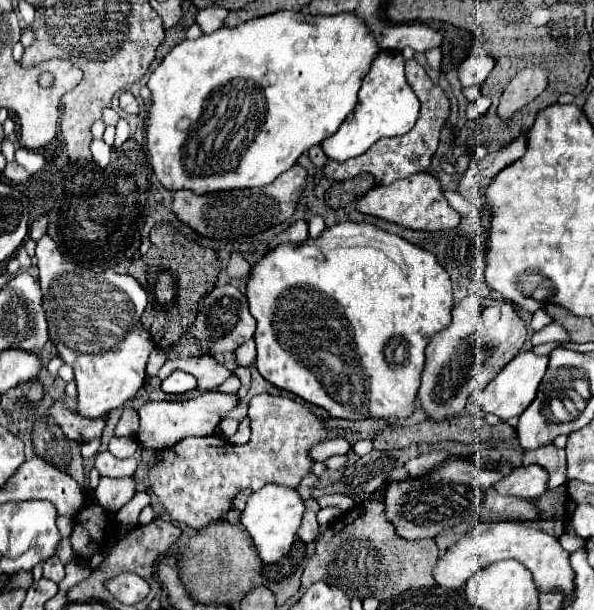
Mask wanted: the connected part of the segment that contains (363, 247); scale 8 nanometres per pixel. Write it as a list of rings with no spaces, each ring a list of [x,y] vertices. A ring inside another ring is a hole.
[[[340,222],[306,244],[270,250],[250,270],[246,298],[258,322],[256,368],[270,384],[328,410],[334,418],[406,418],[414,412],[424,350],[430,338],[450,324],[452,282],[432,252],[372,224]]]

